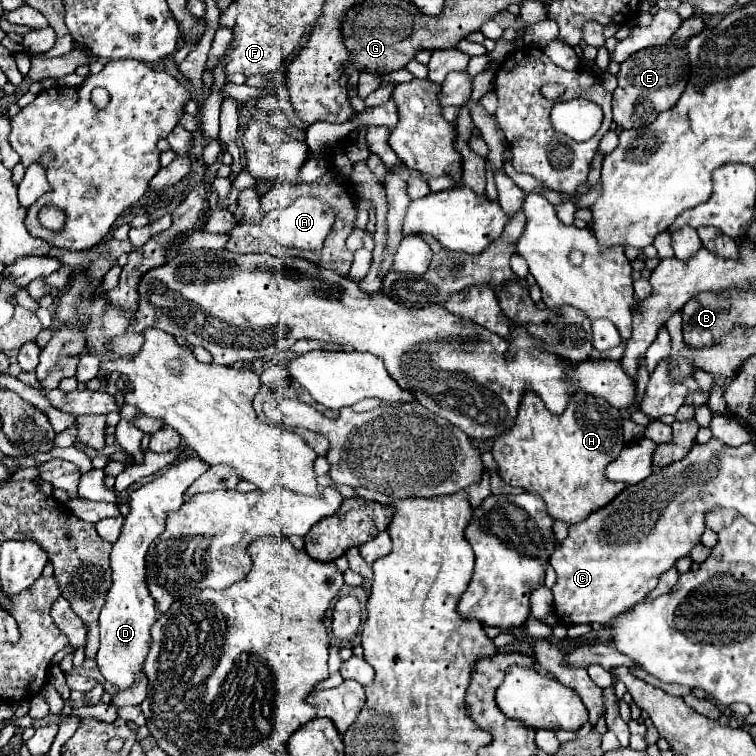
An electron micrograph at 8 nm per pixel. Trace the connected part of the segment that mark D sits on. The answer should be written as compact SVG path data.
M198 457L182 459L180 463L168 467L154 481L130 493L130 513L122 525L120 539L110 553L112 587L106 593L106 603L100 611L100 649L96 655L104 679L112 685L118 685L120 691L128 689L134 683L134 675L142 671L142 663L146 659L150 643L150 629L158 619L154 599L146 587L146 551L150 543L164 531L168 511L178 511L182 507L186 489L202 473L206 473L208 467L210 465L206 465Z

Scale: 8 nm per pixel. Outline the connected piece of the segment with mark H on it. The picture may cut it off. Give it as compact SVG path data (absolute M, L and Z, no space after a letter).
M526 393L514 427L496 437L492 455L504 483L540 495L552 519L574 525L626 489L622 483L608 481L604 473L606 465L618 457L622 447L622 415L604 399L588 395L586 401L586 393L578 393L578 397L574 395L570 399L562 415L552 415L540 397Z

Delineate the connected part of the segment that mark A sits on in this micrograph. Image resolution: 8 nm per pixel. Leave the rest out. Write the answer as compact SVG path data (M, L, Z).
M298 197L288 209L284 211L270 211L264 215L262 219L262 231L272 237L274 241L278 241L284 247L296 247L296 249L322 249L326 235L330 233L334 223L334 209L330 209L326 203L322 203L320 199L312 199L312 197Z

